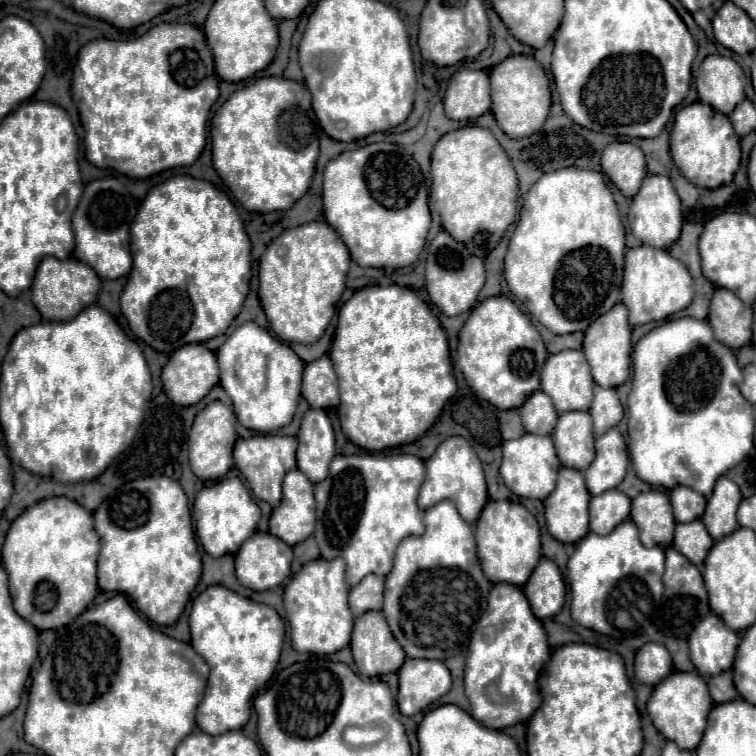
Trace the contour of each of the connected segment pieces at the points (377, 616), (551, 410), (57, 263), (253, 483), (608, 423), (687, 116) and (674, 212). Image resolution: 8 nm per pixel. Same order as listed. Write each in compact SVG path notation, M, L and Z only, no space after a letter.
M369 611L369 615L355 619L351 651L357 671L365 677L393 673L405 661L405 651L393 639L381 611Z
M535 391L527 399L527 403L519 409L519 413L521 413L527 433L535 433L535 435L551 435L557 423L557 415L559 415L549 395L545 395L543 391Z
M45 257L41 261L41 267L37 269L37 275L33 279L33 287L31 287L31 297L35 307L39 309L39 313L49 319L49 321L69 321L73 319L83 307L93 305L97 301L97 295L101 291L101 279L97 277L97 273L77 261L77 259L57 259L57 257Z
M253 435L249 439L237 439L235 467L243 473L243 477L249 481L249 487L261 501L267 501L271 507L277 507L277 503L281 501L281 483L285 473L297 467L295 451L297 439L291 436Z
M595 385L593 393L595 393L595 399L589 413L593 417L593 431L599 437L623 419L623 405L615 389L605 389Z
M695 101L691 105L681 107L675 113L675 123L671 131L671 157L677 169L693 183L705 189L717 189L721 185L729 185L733 181L735 171L741 161L739 137L735 139L733 125L727 115L713 111L713 107Z
M649 175L645 179L645 183L641 185L641 191L631 201L629 223L631 223L631 233L641 243L651 245L651 247L657 247L657 249L671 247L679 239L681 225L683 225L683 213L681 213L679 195L675 193L675 187L669 181L669 177Z

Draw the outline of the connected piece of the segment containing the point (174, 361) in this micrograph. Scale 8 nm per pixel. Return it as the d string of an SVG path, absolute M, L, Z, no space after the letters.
M203 343L185 345L185 347L177 349L171 355L169 363L163 367L161 379L163 379L163 391L165 391L165 395L175 405L181 405L181 407L195 405L195 403L199 403L211 391L211 387L215 387L219 383L219 367L217 367L215 353L209 351Z

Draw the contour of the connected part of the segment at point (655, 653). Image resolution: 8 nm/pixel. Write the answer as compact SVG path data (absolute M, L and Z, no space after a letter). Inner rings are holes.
M645 643L635 655L635 679L637 683L645 683L655 687L673 671L671 655L665 645Z

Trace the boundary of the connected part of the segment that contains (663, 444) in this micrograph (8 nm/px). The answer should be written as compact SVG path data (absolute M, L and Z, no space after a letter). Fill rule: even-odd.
M691 317L671 319L639 339L633 349L633 389L627 399L629 409L629 455L633 469L639 479L649 485L661 485L673 489L677 485L693 487L701 495L709 497L715 481L725 475L731 467L741 463L753 447L755 417L753 405L741 397L739 383L735 383L737 361L729 347L717 343L707 321ZM703 351L701 355L693 355ZM691 357L691 367L681 369L679 363Z

